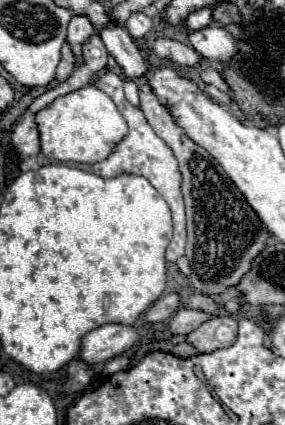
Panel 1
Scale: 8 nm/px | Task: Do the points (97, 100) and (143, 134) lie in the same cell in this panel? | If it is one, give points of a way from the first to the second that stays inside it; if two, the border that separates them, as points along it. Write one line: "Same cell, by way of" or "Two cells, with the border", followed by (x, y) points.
Two cells, with the border (120, 142), (125, 138), (125, 135), (128, 135), (129, 128), (127, 122), (112, 98), (103, 90), (100, 90), (100, 88), (96, 88), (93, 83)

